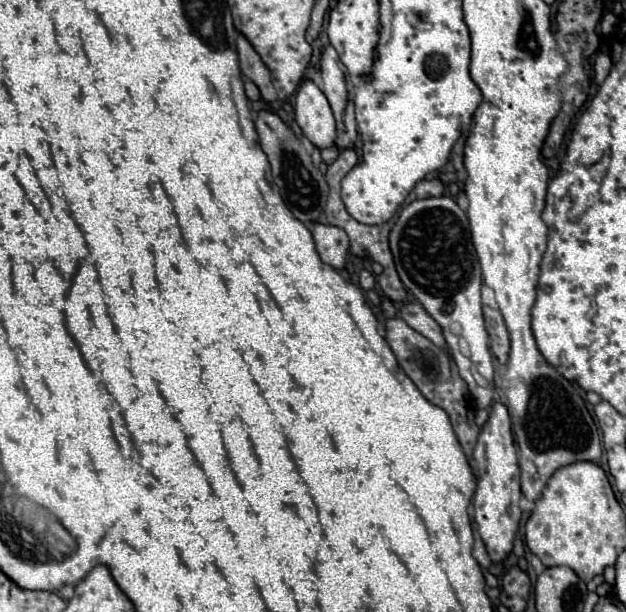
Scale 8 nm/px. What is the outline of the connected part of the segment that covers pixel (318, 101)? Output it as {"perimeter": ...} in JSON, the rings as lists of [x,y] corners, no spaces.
{"perimeter":[[[304,79],[293,104],[294,116],[304,135],[318,149],[332,147],[336,139],[336,121],[326,95],[312,79]]]}

